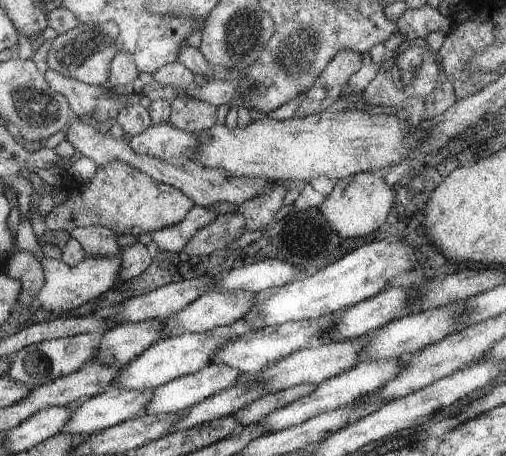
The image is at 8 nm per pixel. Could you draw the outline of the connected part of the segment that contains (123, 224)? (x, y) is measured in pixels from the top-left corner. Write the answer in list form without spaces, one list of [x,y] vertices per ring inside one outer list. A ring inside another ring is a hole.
[[[113,160],[100,165],[89,181],[77,181],[73,175],[66,177],[65,184],[58,187],[59,191],[67,192],[67,201],[55,206],[49,215],[44,217],[49,234],[52,231],[89,226],[101,226],[116,234],[135,235],[153,233],[154,231],[177,225],[193,207],[193,200],[176,187],[158,182],[149,174],[129,166],[128,163]]]

